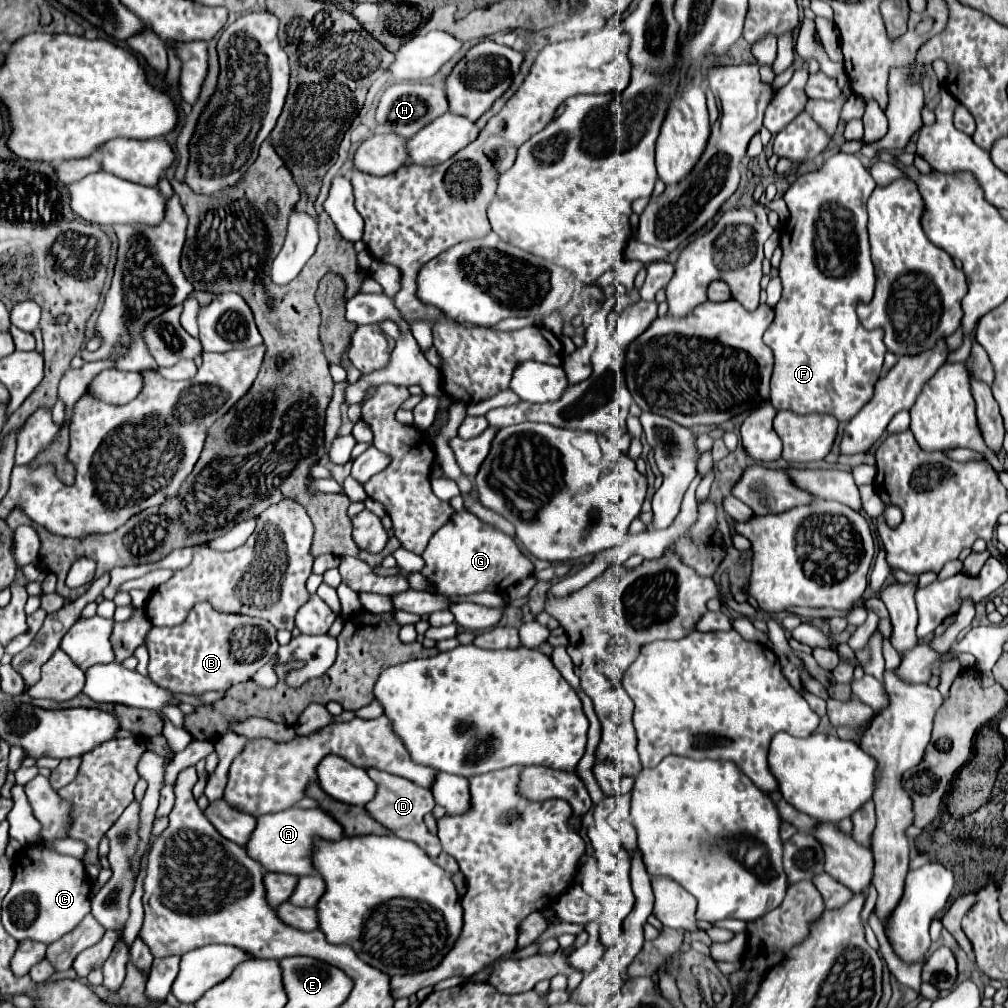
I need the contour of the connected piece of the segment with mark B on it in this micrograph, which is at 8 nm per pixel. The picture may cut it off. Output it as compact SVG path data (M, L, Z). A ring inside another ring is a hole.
M198 603L188 619L176 627L152 627L146 637L150 653L150 679L174 693L198 695L206 691L226 691L250 679L276 655L276 629L266 619L218 613L208 603Z

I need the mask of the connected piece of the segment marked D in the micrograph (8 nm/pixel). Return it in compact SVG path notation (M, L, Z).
M368 769L366 773L376 783L376 795L374 795L374 799L370 803L366 803L366 811L370 811L370 817L376 819L378 823L382 823L392 835L418 843L418 847L422 847L428 853L430 859L436 859L442 853L440 839L434 837L424 825L424 815L430 813L434 809L434 805L436 805L432 793L428 789L404 779L404 777L398 777L398 775L386 773L386 771Z

